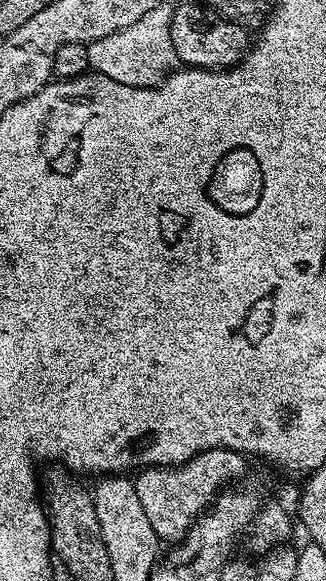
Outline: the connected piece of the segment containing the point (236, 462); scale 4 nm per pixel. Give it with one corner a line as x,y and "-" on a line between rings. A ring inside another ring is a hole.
221,446
212,450
200,452
192,460
188,460
179,466
152,466
137,471
133,479
136,488
136,497
140,500
140,505
144,508
148,521
152,523
152,532
163,543
177,544
182,541
183,536
190,531
190,525
199,514
208,509
210,503
218,497
223,488
229,487
233,478
238,478
246,470
247,459
243,455
237,454
234,450
226,450

